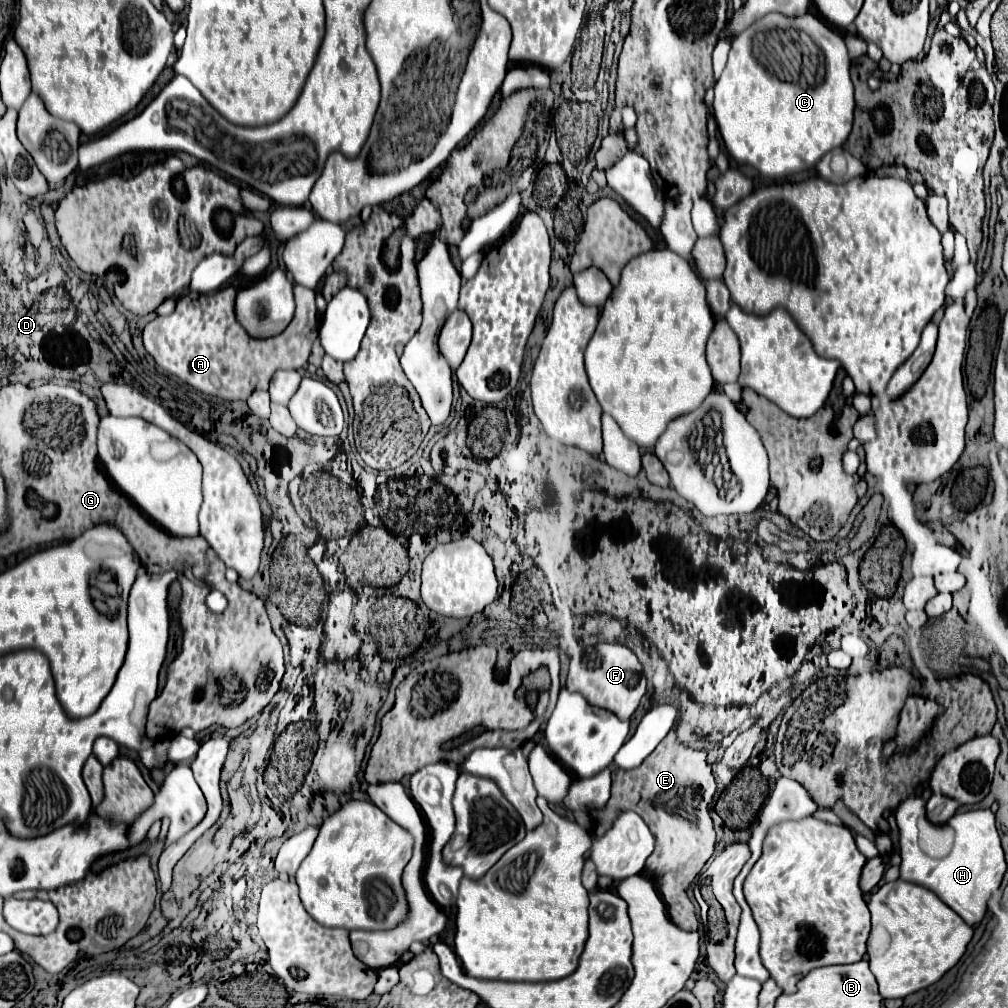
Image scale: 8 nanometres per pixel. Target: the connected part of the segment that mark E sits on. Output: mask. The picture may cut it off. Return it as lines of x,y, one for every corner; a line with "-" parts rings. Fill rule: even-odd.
671,731
671,735
667,735
667,739
663,739
663,743
635,771
613,773
607,813
631,809
649,825
657,845
653,855
647,859
645,869
655,875
671,921
685,931
697,931
699,925
693,903
687,897
687,887
705,867
715,849
715,831
709,817
709,803
713,799
713,793
715,779
711,773
711,765
707,763
707,753
689,749
679,743
675,731
-
693,805
701,805
701,813

